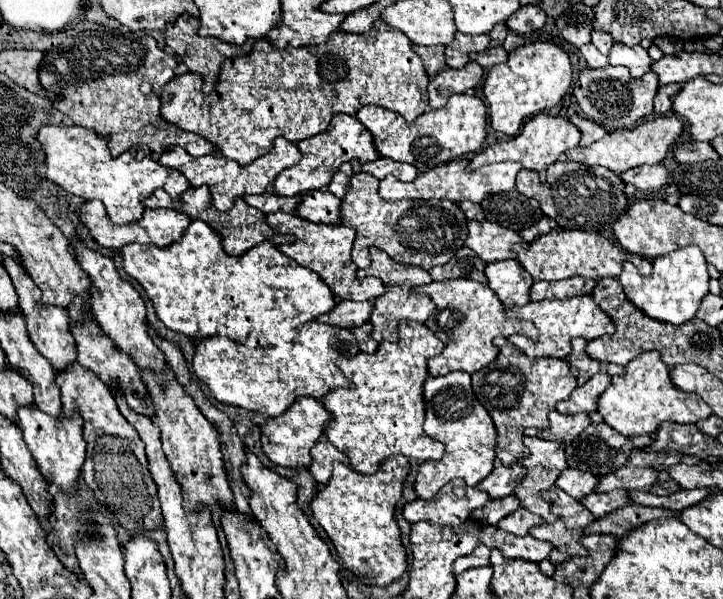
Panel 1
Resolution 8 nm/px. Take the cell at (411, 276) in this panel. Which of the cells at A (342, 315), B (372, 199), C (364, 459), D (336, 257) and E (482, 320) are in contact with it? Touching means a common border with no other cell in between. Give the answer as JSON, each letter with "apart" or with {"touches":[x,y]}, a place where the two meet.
{"A":{"touches":[370,313]},"B":{"touches":[390,258]},"C":{"touches":[397,334]},"D":{"touches":[375,277]},"E":{"touches":[432,309]}}

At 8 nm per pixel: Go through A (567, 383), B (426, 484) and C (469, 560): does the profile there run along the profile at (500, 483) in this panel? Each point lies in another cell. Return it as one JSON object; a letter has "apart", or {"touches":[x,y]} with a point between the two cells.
{"A":{"touches":[503,463]},"B":{"touches":[486,474]},"C":"apart"}

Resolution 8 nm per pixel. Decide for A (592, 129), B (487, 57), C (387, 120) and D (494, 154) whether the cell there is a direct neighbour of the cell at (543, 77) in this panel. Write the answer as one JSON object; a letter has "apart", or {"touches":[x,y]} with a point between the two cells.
{"A":"apart","B":{"touches":[499,63]},"C":{"touches":[486,109]},"D":{"touches":[524,122]}}

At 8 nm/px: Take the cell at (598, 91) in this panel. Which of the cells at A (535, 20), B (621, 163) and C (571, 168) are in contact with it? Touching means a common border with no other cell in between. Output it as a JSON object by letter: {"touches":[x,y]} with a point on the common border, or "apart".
{"A":"apart","B":{"touches":[631,127]},"C":"apart"}

